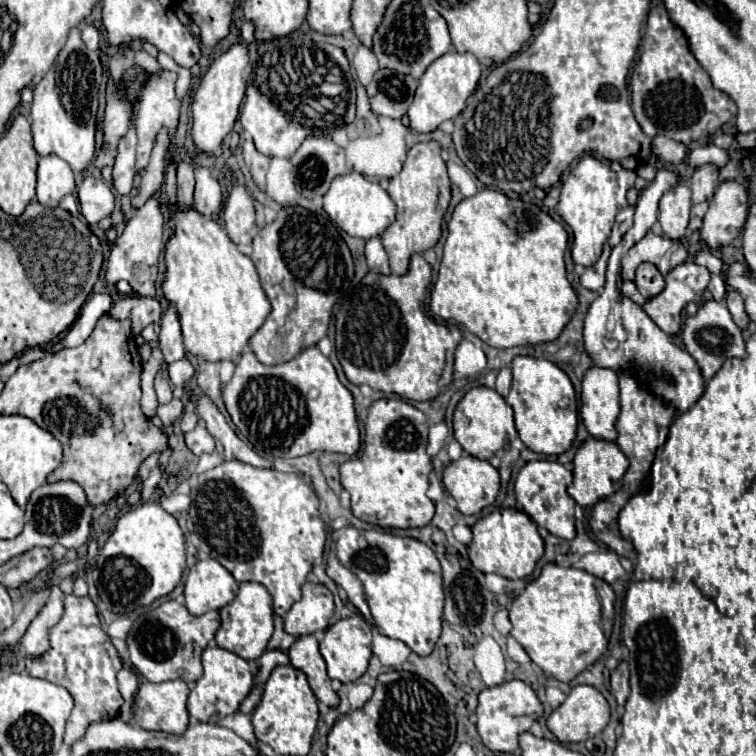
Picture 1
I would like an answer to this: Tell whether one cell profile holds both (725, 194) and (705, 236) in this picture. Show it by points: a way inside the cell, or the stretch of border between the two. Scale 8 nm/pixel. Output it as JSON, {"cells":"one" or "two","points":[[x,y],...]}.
{"cells":"one","points":[[717,215]]}

